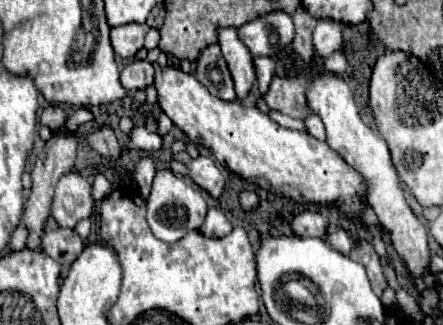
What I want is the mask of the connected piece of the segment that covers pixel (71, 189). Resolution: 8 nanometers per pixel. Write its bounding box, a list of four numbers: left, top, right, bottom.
[50,173,92,229]

